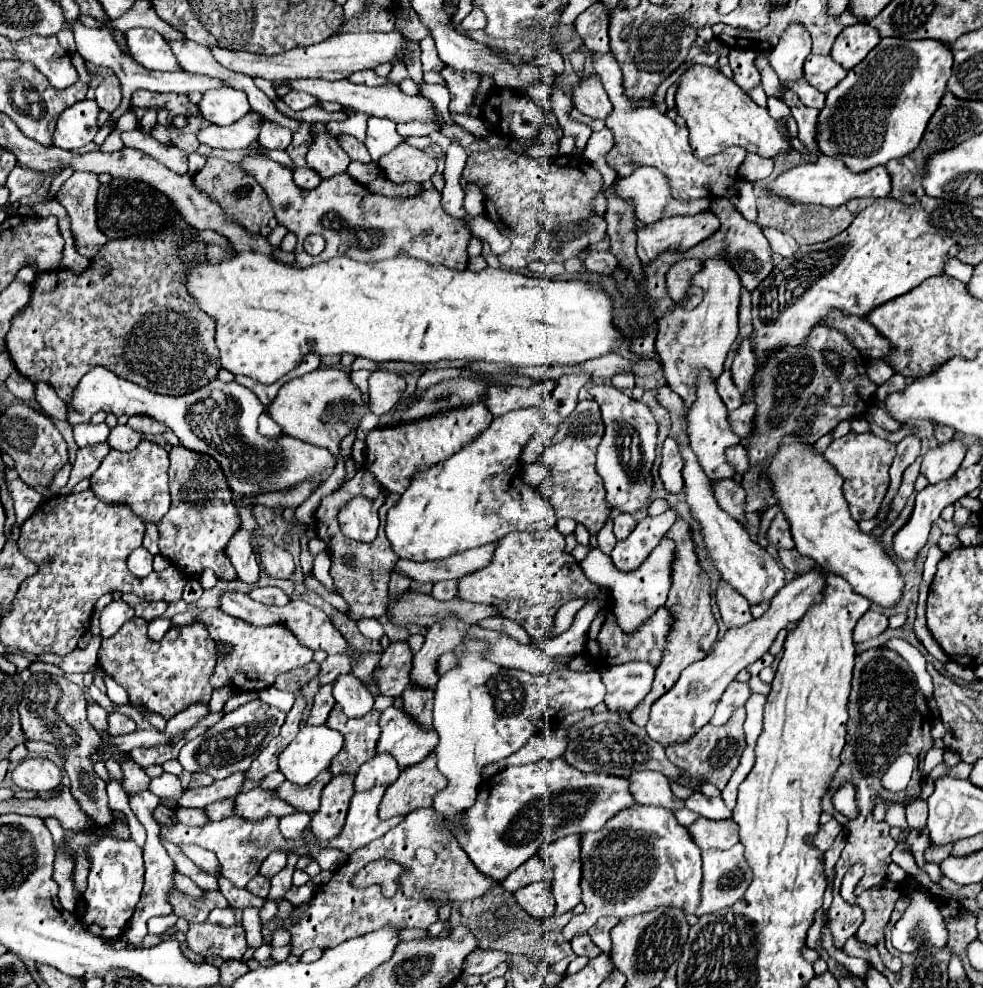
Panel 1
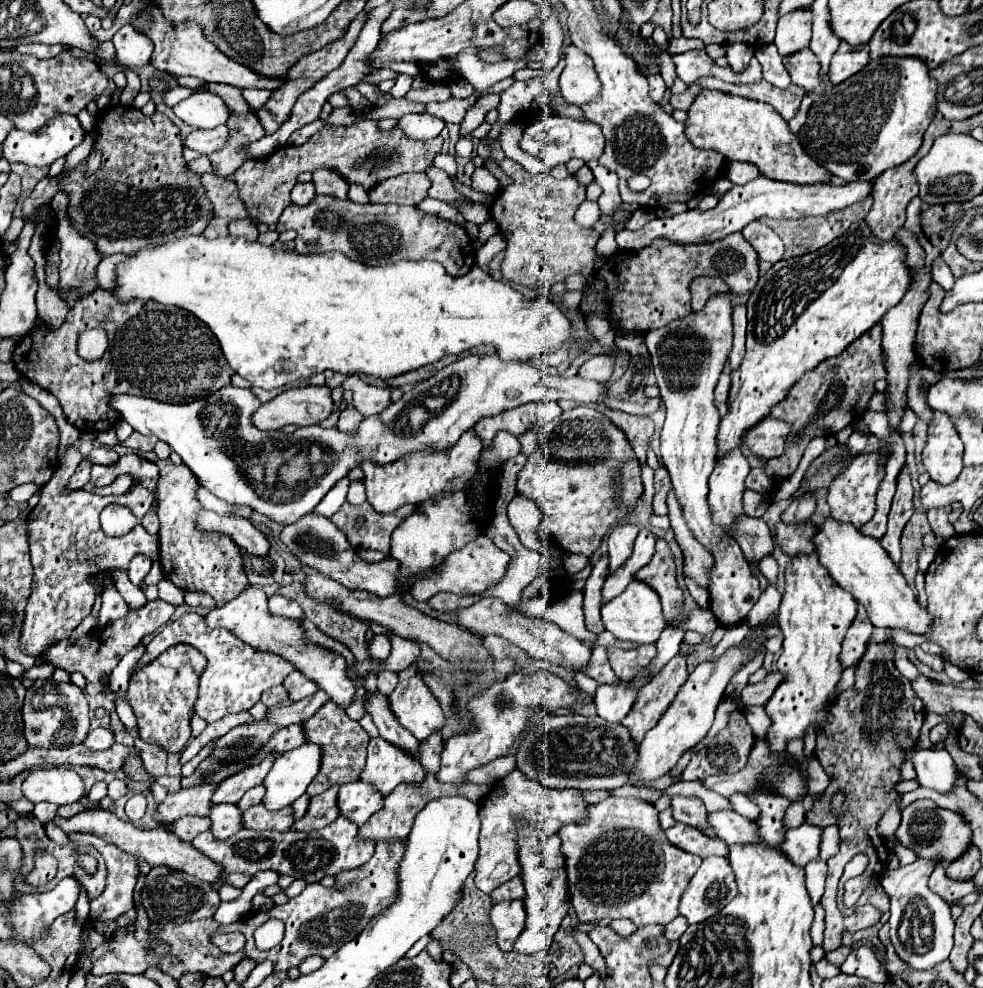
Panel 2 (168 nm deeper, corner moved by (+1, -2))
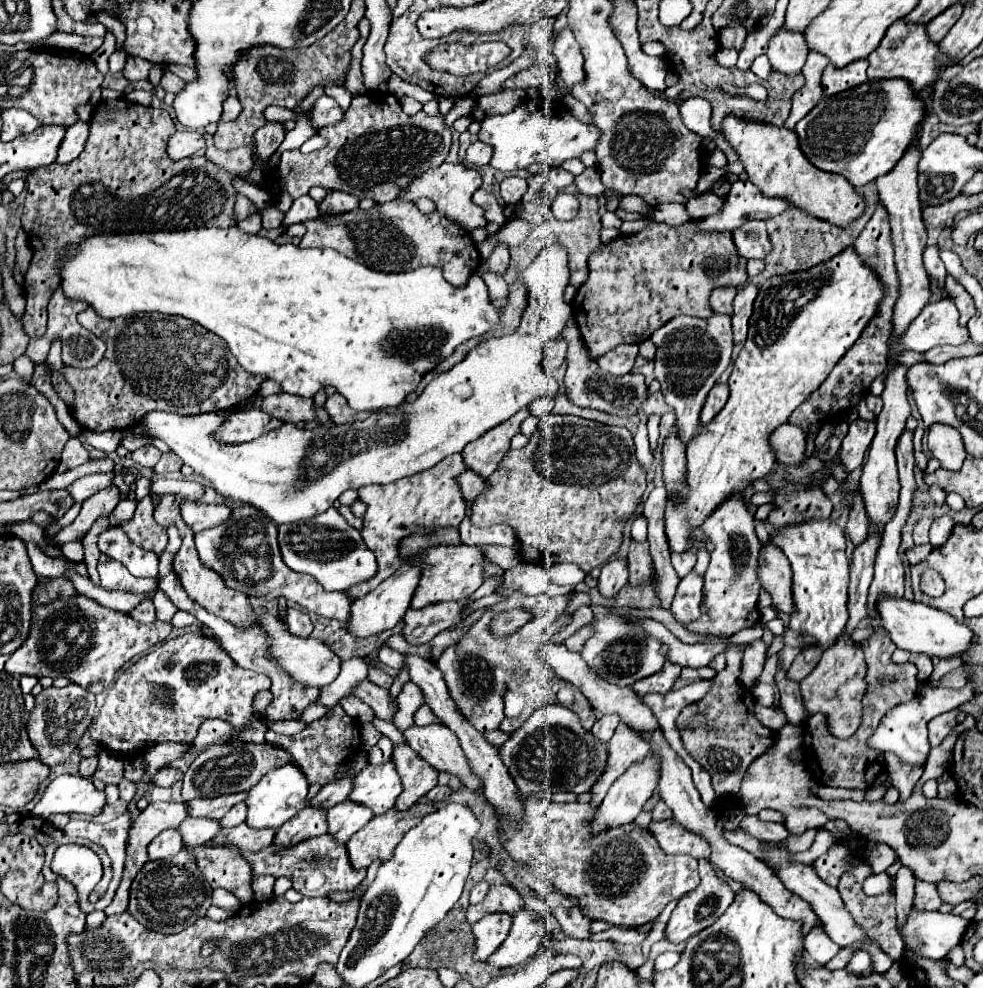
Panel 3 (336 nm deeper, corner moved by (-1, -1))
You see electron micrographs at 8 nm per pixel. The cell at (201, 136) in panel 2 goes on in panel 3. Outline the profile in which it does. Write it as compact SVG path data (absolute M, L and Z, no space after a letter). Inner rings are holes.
M177 131L167 143L167 155L175 161L191 157L205 147L205 139L199 131Z

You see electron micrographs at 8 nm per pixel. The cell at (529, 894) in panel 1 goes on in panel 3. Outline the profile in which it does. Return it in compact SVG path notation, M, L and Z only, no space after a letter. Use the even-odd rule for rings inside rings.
M485 915L485 919L477 921L473 925L473 937L475 937L475 961L485 961L503 941L505 935L509 935L513 917L511 915Z

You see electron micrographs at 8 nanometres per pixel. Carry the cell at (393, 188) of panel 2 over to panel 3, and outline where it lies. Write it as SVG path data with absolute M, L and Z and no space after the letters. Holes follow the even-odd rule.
M443 163L443 165L435 167L435 169L429 169L425 175L421 175L421 179L415 179L409 185L409 191L401 191L401 199L407 199L407 201L415 201L419 197L433 199L437 203L437 211L439 213L455 219L467 231L473 231L477 227L485 227L487 225L481 207L477 207L471 201L471 195L481 187L481 183L483 183L483 179L477 173L477 169L465 167L461 163Z

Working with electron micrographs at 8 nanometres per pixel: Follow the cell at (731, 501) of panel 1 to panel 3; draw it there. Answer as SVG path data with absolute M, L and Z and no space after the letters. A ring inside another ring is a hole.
M769 543L761 549L759 579L763 583L763 589L773 599L771 605L777 611L791 615L795 611L793 593L791 593L791 565L789 565L787 557L783 555L783 551L779 547L775 547L773 543Z

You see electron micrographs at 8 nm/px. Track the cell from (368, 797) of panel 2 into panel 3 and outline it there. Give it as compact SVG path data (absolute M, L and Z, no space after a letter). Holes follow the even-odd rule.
M343 801L327 811L327 833L337 841L345 843L353 833L363 829L373 815L369 815L367 807L357 807L355 803Z

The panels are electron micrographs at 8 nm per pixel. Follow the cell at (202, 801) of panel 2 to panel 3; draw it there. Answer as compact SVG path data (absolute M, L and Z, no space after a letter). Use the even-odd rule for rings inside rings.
M151 803L133 823L127 839L127 859L125 859L125 871L123 879L119 883L119 889L115 893L115 899L109 907L105 907L105 915L115 915L117 909L127 907L129 903L129 887L135 879L137 871L147 861L145 847L165 829L177 827L181 819L185 819L185 803Z

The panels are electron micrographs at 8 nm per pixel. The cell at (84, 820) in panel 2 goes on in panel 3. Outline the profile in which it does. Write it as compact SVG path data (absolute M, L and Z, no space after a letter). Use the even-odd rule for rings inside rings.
M191 847L189 851L195 851L197 865L213 889L223 887L231 891L241 903L253 901L251 881L255 875L251 865L241 855L217 847Z

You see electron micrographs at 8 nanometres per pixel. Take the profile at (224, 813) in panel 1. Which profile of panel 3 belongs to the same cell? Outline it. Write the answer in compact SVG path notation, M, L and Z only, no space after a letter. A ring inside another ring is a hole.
M169 829L169 831L163 831L161 835L157 835L149 847L147 847L147 855L151 861L157 861L157 859L167 859L167 857L173 857L177 851L181 851L183 843L181 843L181 835L177 835L177 829Z

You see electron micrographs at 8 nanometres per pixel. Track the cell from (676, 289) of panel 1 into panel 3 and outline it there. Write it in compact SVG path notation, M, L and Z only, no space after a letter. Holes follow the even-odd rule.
M717 287L713 289L713 295L711 295L711 307L715 313L723 313L723 315L733 315L733 299L737 295L737 289L735 287Z

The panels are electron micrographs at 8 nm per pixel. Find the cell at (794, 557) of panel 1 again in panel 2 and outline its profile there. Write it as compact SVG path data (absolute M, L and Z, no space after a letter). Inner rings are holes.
M779 522L775 540L781 546L783 554L787 554L789 558L795 558L799 554L811 554L815 550L815 546L811 544L813 534L815 534L815 526L811 522L801 526L789 526Z

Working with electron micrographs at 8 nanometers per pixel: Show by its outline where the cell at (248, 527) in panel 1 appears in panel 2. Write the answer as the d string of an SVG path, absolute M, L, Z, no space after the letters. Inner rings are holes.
M249 584L235 600L231 600L229 604L225 604L221 608L213 608L205 616L205 620L207 620L207 624L211 624L211 628L215 628L215 626L229 628L245 644L251 644L253 648L269 650L269 652L279 652L283 658L293 660L293 664L297 666L297 670L301 670L307 678L315 680L319 684L319 688L325 690L329 694L329 698L339 708L345 710L345 708L349 708L353 704L357 686L347 676L347 662L341 656L335 656L333 652L327 652L327 650L323 650L323 648L319 648L315 644L307 644L303 640L301 628L293 620L285 620L281 616L273 616L267 610L267 594L261 588Z

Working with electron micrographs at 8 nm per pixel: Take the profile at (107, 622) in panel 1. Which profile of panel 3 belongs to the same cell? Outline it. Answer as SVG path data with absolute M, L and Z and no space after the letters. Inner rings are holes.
M105 561L97 563L97 571L101 577L101 587L105 589L123 589L123 591L153 591L157 587L155 579L137 579L133 577L121 563Z

